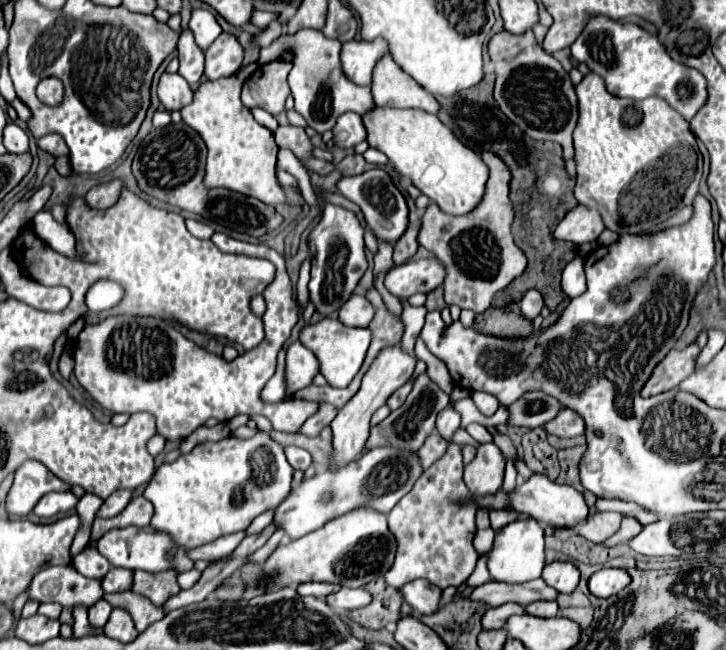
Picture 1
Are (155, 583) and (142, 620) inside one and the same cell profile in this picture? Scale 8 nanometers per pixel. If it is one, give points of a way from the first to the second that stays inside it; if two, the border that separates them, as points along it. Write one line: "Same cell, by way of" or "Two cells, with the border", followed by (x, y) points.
Two cells, with the border (127, 590), (130, 593), (135, 593), (139, 596), (148, 598), (155, 606), (162, 607)

